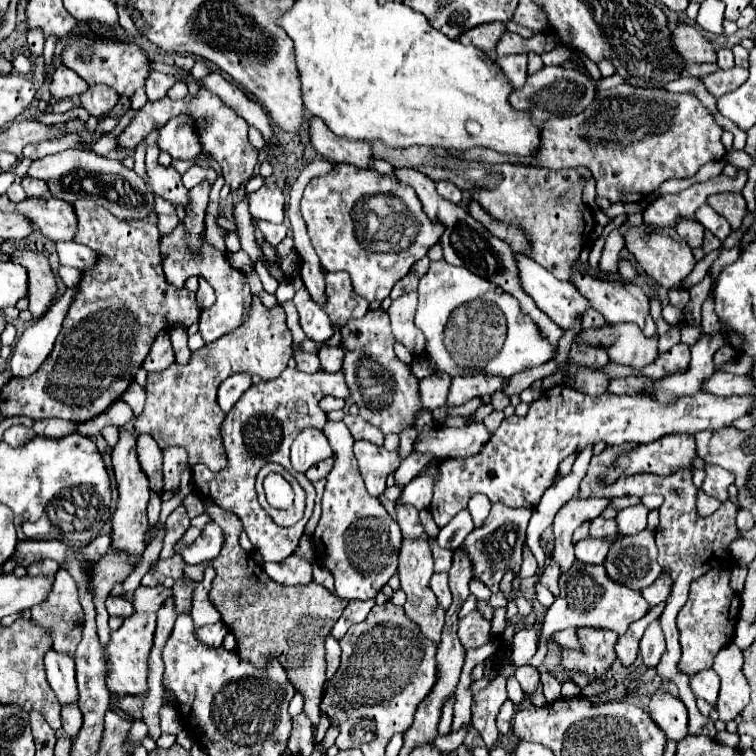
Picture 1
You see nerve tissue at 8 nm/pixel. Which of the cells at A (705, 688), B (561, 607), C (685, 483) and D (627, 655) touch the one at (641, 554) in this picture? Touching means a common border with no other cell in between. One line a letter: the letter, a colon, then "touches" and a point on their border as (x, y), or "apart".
A: apart
B: touches (618, 582)
C: touches (657, 554)
D: apart

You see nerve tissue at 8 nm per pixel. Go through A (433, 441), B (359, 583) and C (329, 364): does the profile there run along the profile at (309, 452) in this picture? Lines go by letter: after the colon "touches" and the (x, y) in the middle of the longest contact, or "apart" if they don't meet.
A: apart
B: touches (327, 440)
C: apart

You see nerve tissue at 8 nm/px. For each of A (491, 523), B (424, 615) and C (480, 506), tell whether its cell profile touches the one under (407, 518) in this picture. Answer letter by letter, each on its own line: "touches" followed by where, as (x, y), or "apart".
A: apart
B: touches (417, 539)
C: apart

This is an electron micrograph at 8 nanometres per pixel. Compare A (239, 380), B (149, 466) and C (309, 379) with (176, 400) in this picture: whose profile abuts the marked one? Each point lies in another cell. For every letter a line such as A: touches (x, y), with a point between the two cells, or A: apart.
A: touches (222, 382)
B: touches (153, 438)
C: touches (224, 454)

